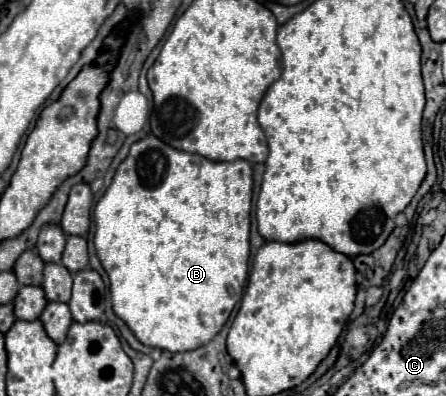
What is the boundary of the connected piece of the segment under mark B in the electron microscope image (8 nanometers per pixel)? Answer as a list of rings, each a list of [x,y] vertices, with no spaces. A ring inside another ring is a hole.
[[[147,135],[145,139],[131,145],[127,159],[117,167],[109,189],[97,201],[93,217],[95,217],[95,249],[97,249],[99,261],[101,261],[105,273],[109,277],[109,293],[111,293],[113,311],[119,319],[125,321],[125,325],[133,331],[133,335],[143,345],[157,347],[157,349],[171,351],[171,353],[181,353],[181,351],[191,351],[191,349],[203,347],[223,329],[233,307],[241,301],[243,287],[245,287],[245,281],[247,281],[249,251],[251,251],[251,247],[249,247],[251,189],[253,189],[253,171],[251,171],[251,165],[243,159],[237,159],[237,161],[231,161],[231,163],[209,161],[201,155],[191,155],[191,153],[173,149],[167,143],[155,139],[155,135]]]

